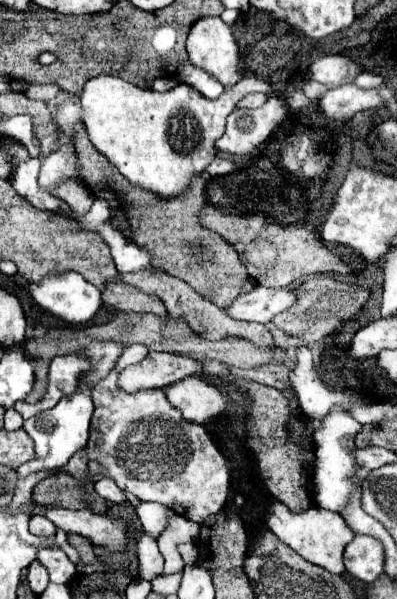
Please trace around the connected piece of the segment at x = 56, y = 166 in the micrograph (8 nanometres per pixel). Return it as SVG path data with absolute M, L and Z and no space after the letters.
M62 144L58 152L52 152L48 156L48 162L42 162L38 182L40 182L40 188L44 192L50 192L52 186L56 186L56 184L60 184L68 178L82 180L80 162L78 162L74 146L72 144Z

